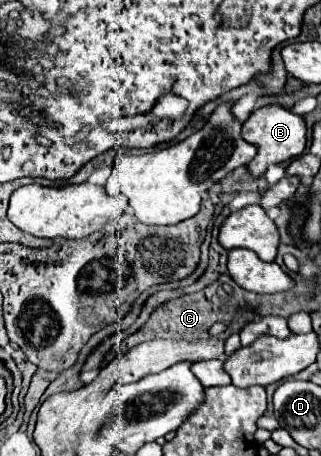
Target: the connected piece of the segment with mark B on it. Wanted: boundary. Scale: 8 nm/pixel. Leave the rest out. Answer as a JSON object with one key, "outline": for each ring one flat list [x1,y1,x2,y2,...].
{"outline":[[269,105,263,109,257,109,249,115,249,119,243,123,243,139,251,145,257,147,257,155,255,159,247,165,247,173,253,179,259,179,265,175,269,165,277,165,277,163,285,163,291,161,293,157,299,157,305,149,305,121,303,117,287,111,281,105]]}

